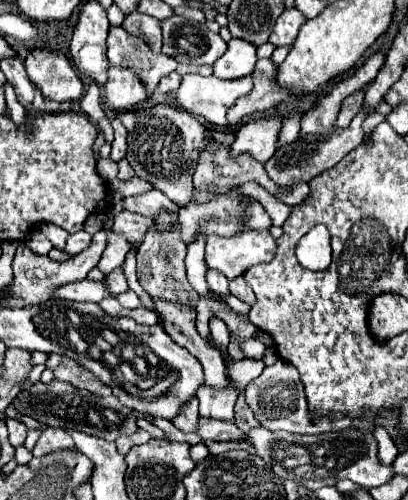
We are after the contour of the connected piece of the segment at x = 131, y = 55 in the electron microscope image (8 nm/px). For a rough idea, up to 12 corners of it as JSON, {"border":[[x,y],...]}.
{"border":[[110,27],[110,63],[134,69],[150,93],[176,71],[174,59],[140,37]]}

